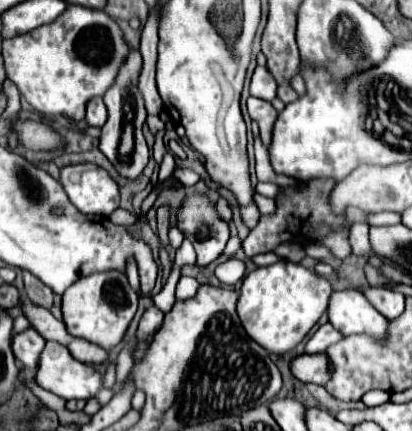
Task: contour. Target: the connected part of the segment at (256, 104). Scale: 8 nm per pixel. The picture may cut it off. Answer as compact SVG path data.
M249 96L249 100L247 100L247 108L249 108L249 116L253 120L257 120L257 124L259 124L263 142L269 144L271 142L273 122L277 118L277 110L271 106L271 102L261 100L261 98L253 98L253 96Z

